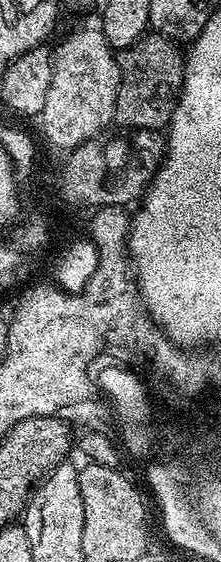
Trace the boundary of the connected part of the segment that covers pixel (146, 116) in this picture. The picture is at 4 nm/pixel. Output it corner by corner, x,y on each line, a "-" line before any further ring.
144,34
136,44
117,52
121,86
117,90
116,125
130,130
163,130
170,125
179,91
183,89
185,52
176,41
158,34

